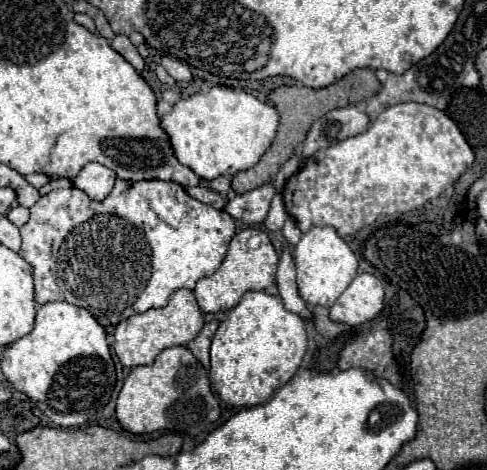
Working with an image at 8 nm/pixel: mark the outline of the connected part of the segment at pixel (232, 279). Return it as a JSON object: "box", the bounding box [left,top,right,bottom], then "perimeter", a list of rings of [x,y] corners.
{"box":[194,228,278,312],"perimeter":[[[244,228],[242,232],[238,232],[232,238],[232,242],[228,246],[228,254],[226,254],[224,262],[220,264],[220,268],[212,276],[198,280],[198,284],[194,288],[194,296],[196,296],[200,310],[202,312],[232,310],[240,302],[244,292],[264,290],[270,284],[274,284],[276,266],[278,266],[278,254],[276,254],[268,234],[260,228]]]}

